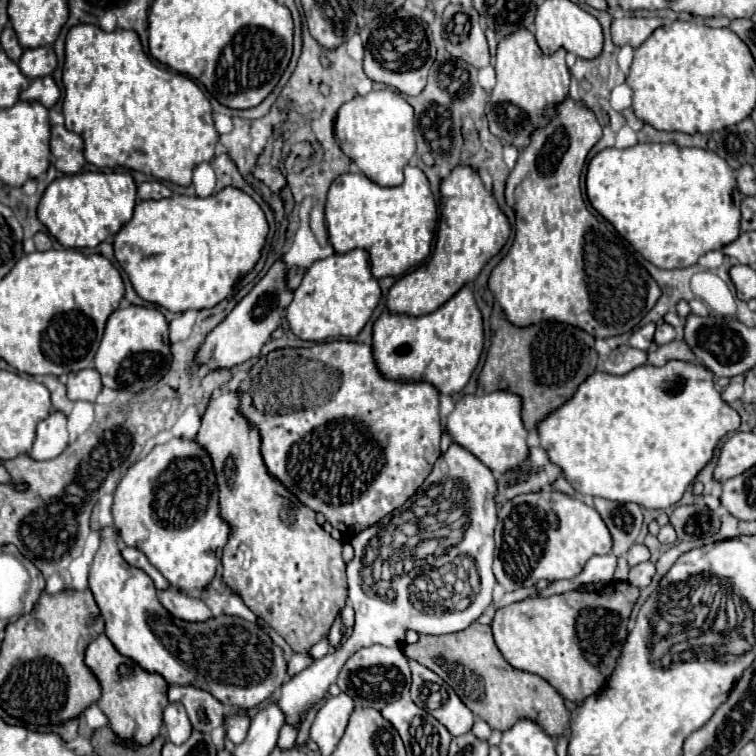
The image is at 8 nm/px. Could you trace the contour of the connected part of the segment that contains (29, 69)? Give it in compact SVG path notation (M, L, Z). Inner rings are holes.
M48 45L48 47L38 47L38 49L24 49L18 65L22 73L26 73L26 77L38 79L38 77L52 75L52 71L58 65L58 59L56 59L54 49Z

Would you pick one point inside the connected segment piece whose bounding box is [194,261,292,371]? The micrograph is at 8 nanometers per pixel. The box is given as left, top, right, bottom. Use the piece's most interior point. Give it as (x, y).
(241, 335)

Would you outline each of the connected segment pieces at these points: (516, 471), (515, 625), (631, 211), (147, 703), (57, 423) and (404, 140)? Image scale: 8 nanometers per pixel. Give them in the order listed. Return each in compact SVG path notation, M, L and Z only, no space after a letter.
M536 445L530 447L528 457L518 465L508 469L506 473L496 475L496 503L502 505L518 495L538 493L544 487L552 487L552 483L562 475L562 469L548 459L548 453Z
M612 581L598 591L528 597L496 611L494 641L512 667L546 679L564 699L582 705L586 697L598 695L610 679L628 637L626 625L638 593L626 581Z
M638 143L634 147L628 149L604 149L600 151L588 165L588 173L586 173L586 193L588 199L592 203L592 207L604 217L608 219L616 231L630 241L630 245L650 263L654 263L660 269L680 269L680 267L690 267L698 261L698 257L702 257L708 251L714 249L722 249L724 245L732 243L738 235L740 235L740 201L744 199L744 195L738 191L736 187L736 179L732 175L732 169L728 167L728 163L718 157L714 151L708 149L698 149L698 147L678 147L674 143Z
M102 633L96 637L86 649L86 665L90 667L92 675L98 679L102 687L102 697L98 707L108 717L110 729L124 741L134 741L138 745L148 745L152 739L158 737L162 727L162 713L168 705L168 683L160 675L150 675L140 669L138 663L120 655L110 639Z
M52 411L50 417L38 423L36 427L36 441L30 455L38 461L54 459L68 447L68 429L66 429L66 415L62 411Z
M380 89L344 103L336 113L334 133L340 149L368 179L382 187L396 187L404 181L402 169L416 153L414 109L396 91Z

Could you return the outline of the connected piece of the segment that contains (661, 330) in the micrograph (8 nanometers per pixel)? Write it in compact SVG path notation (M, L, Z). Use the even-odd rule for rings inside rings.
M660 323L660 325L656 327L656 335L654 335L654 343L656 343L656 345L664 345L664 343L670 343L670 341L674 341L674 339L676 339L676 331L674 331L672 325Z

